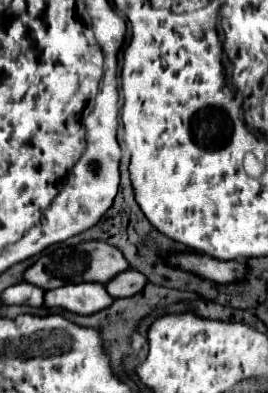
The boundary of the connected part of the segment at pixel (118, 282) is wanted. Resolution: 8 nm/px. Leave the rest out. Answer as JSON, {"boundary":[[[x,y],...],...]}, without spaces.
{"boundary":[[[124,270],[116,278],[112,278],[112,282],[106,284],[106,290],[112,298],[128,298],[142,292],[144,284],[146,284],[144,274],[136,270]]]}

